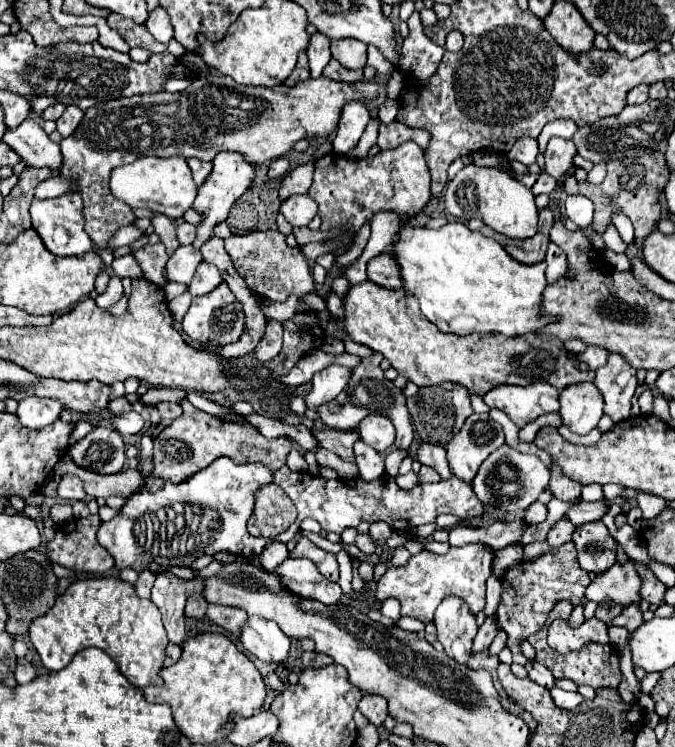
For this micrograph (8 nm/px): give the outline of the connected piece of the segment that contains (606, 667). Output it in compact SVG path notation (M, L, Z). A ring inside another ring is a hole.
M559 601L555 607L550 611L549 618L547 619L543 629L537 631L535 635L527 637L527 641L535 647L535 661L543 663L557 679L571 679L575 681L577 685L591 685L595 689L617 689L617 685L621 683L623 675L621 675L621 667L619 667L619 655L617 651L611 647L611 645L597 645L597 643L589 643L585 645L583 649L579 651L573 651L573 653L557 653L555 649L551 649L545 641L547 637L547 631L551 623L555 619L564 619L567 620L569 615L573 611L573 603L571 601Z

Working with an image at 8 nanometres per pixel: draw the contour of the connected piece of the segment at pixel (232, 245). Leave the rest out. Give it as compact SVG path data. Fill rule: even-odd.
M253 231L247 235L231 235L225 239L225 249L237 273L261 299L285 301L289 295L305 295L315 289L311 267L301 249L289 247L285 235L279 231Z

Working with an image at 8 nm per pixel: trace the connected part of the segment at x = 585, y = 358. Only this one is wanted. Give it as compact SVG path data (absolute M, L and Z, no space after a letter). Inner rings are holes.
M589 345L583 353L577 355L577 359L583 361L583 363L587 363L589 369L597 369L597 367L605 365L605 361L607 361L607 351L601 349L601 347L597 347L597 345Z

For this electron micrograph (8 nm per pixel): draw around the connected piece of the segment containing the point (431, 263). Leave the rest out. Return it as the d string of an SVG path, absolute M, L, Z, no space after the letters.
M451 221L441 229L405 225L399 231L393 253L401 265L405 291L419 299L421 313L443 333L469 335L499 331L515 337L557 321L557 317L541 311L543 291L547 287L545 261L521 265L497 241L471 231L461 221Z

